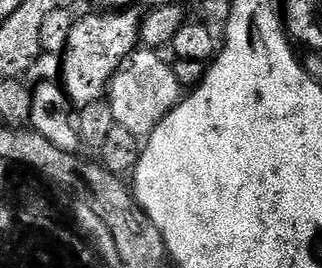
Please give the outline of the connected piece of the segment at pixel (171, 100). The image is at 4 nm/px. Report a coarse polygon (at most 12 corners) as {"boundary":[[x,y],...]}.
{"boundary":[[133,51],[108,83],[114,123],[139,140],[182,98],[172,63]]}

